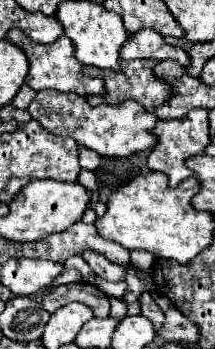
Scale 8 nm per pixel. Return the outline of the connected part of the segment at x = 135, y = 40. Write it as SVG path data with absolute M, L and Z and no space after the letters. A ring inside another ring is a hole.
M142 29L128 37L120 51L122 59L174 59L180 65L190 65L190 57L186 57L186 51L182 47L168 45L160 33L154 33L154 29Z

